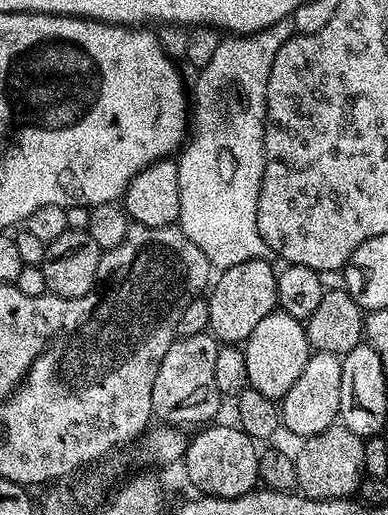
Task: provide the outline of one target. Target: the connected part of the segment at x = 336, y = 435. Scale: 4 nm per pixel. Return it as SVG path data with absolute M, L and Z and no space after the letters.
M337 421L330 429L322 429L314 437L299 444L300 452L295 452L297 471L295 490L307 499L350 499L360 490L360 483L366 477L362 449L364 439L350 433L344 424Z

